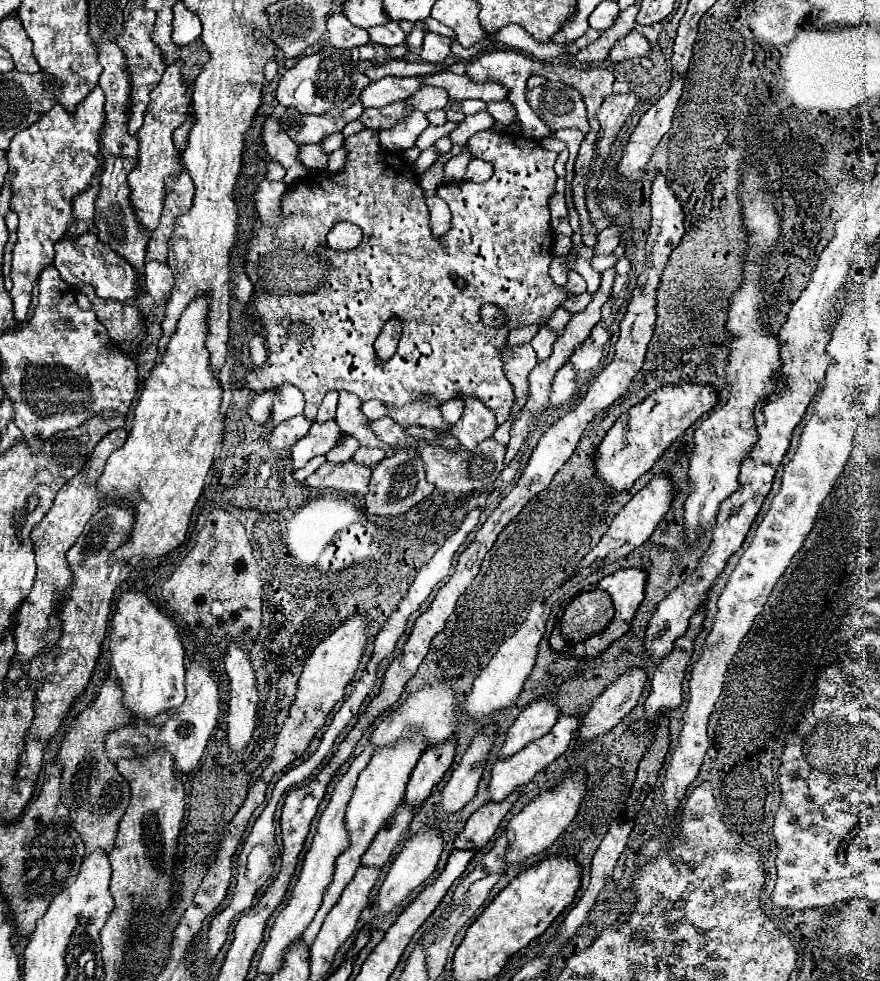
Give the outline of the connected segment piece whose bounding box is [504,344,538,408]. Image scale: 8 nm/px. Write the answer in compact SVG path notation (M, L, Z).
M530 344L516 346L516 348L508 346L504 354L506 354L504 370L508 374L508 380L512 380L512 386L514 386L516 408L520 408L524 400L528 400L528 374L538 364L538 358Z

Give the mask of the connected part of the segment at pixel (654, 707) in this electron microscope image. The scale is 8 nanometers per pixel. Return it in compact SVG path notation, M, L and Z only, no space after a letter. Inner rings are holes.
M704 606L690 618L690 626L686 634L674 642L674 650L654 670L652 688L644 704L644 716L648 720L656 718L662 710L676 710L680 706L682 680L692 656L694 638L702 630L702 620L704 620Z

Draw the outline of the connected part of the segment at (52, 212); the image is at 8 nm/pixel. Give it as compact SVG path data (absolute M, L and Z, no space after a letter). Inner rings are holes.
M96 86L70 114L62 104L42 116L30 128L18 132L12 138L10 150L6 152L8 166L14 170L12 178L12 198L10 208L18 214L18 242L14 246L12 258L12 302L14 320L20 324L28 316L32 288L44 268L54 262L54 240L60 238L66 228L74 224L74 196L86 192L92 186L92 178L100 168L98 160L98 140L104 126L104 92Z

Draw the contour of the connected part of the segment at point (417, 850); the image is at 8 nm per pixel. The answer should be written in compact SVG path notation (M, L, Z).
M430 828L430 830L418 832L416 836L412 836L404 844L404 848L396 856L396 860L392 862L388 876L384 878L384 882L380 886L380 892L376 896L376 912L378 912L378 916L386 916L394 908L398 908L410 896L410 892L414 888L418 888L426 878L430 878L430 874L436 868L436 862L438 862L440 854L442 854L442 838L440 838L440 832L436 832L436 830Z

